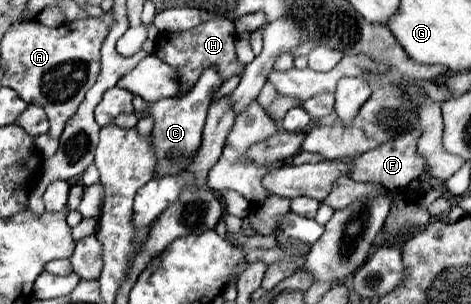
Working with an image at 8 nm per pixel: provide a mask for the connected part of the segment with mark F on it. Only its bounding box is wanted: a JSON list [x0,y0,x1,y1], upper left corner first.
[349,128,427,192]

